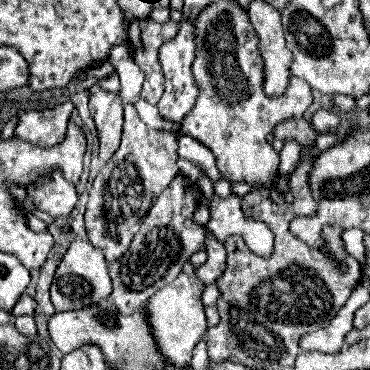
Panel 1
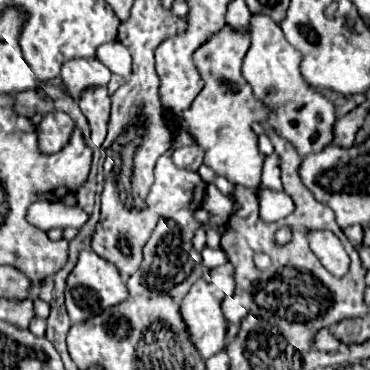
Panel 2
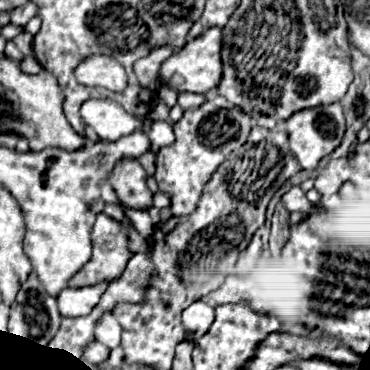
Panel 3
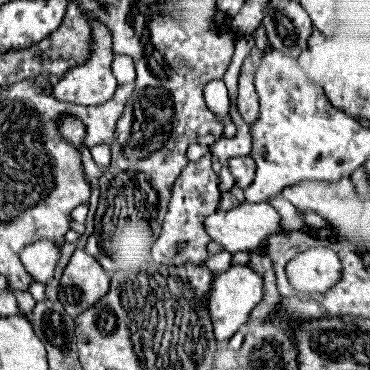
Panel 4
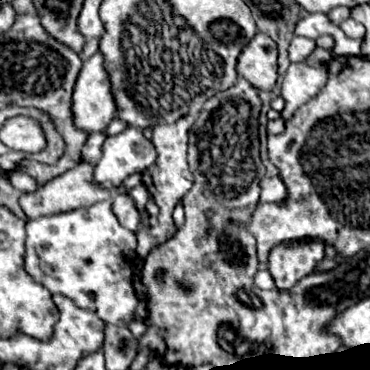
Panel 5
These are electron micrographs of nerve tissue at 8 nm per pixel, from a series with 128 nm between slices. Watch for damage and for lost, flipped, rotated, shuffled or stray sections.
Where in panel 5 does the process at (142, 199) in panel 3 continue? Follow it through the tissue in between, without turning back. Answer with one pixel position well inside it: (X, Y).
(127, 215)

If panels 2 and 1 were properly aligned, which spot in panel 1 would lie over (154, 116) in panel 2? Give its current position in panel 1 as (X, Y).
(162, 124)

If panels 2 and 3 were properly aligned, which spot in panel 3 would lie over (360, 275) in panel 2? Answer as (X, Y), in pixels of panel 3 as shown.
(50, 28)

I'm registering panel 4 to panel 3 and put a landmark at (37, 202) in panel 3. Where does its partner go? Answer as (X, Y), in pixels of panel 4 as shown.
(317, 116)

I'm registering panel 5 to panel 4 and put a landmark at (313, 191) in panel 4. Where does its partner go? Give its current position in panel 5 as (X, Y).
(60, 211)

